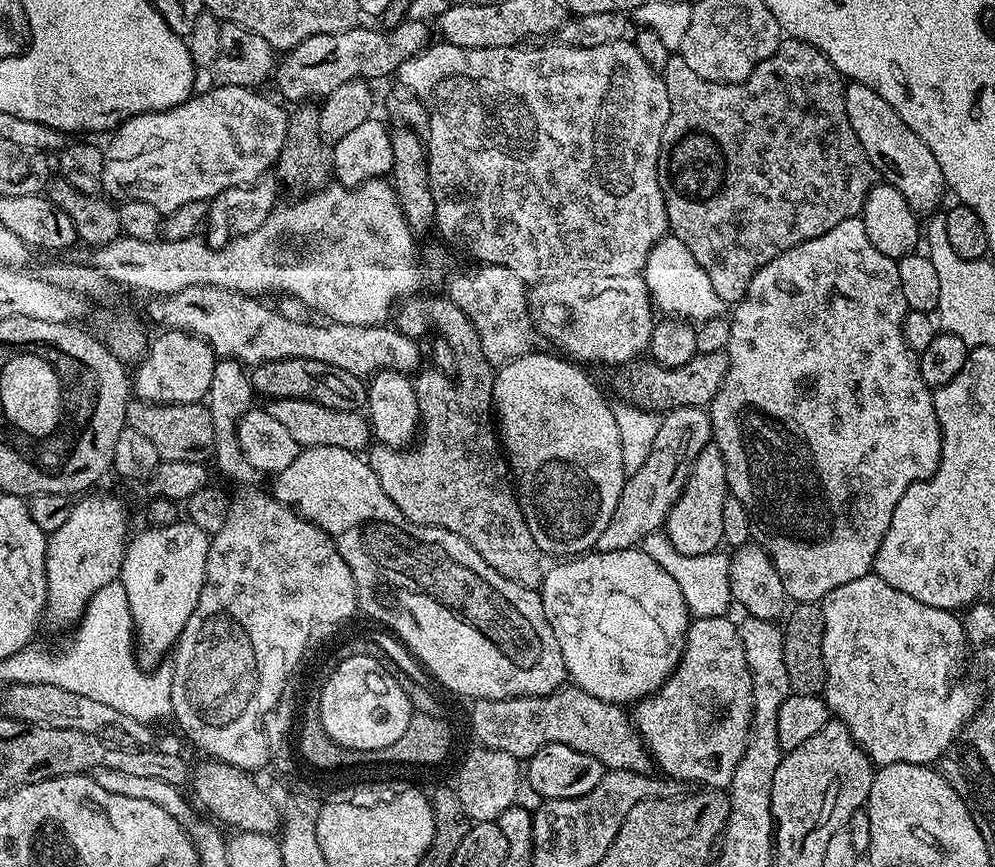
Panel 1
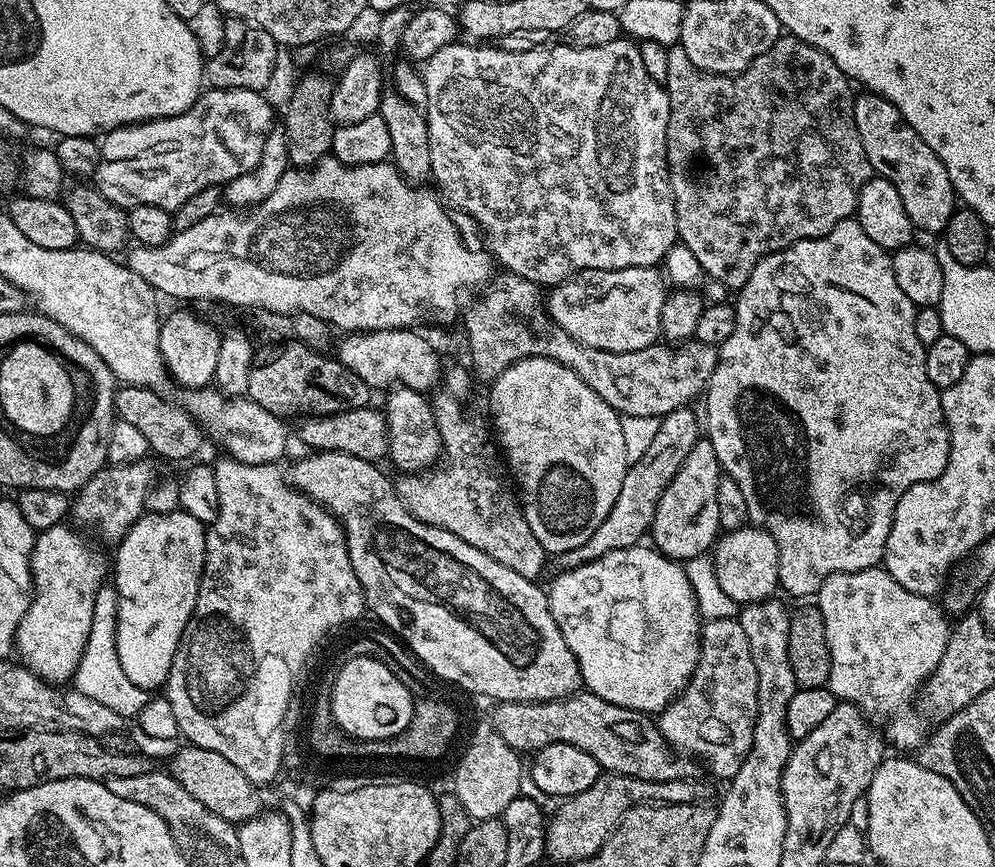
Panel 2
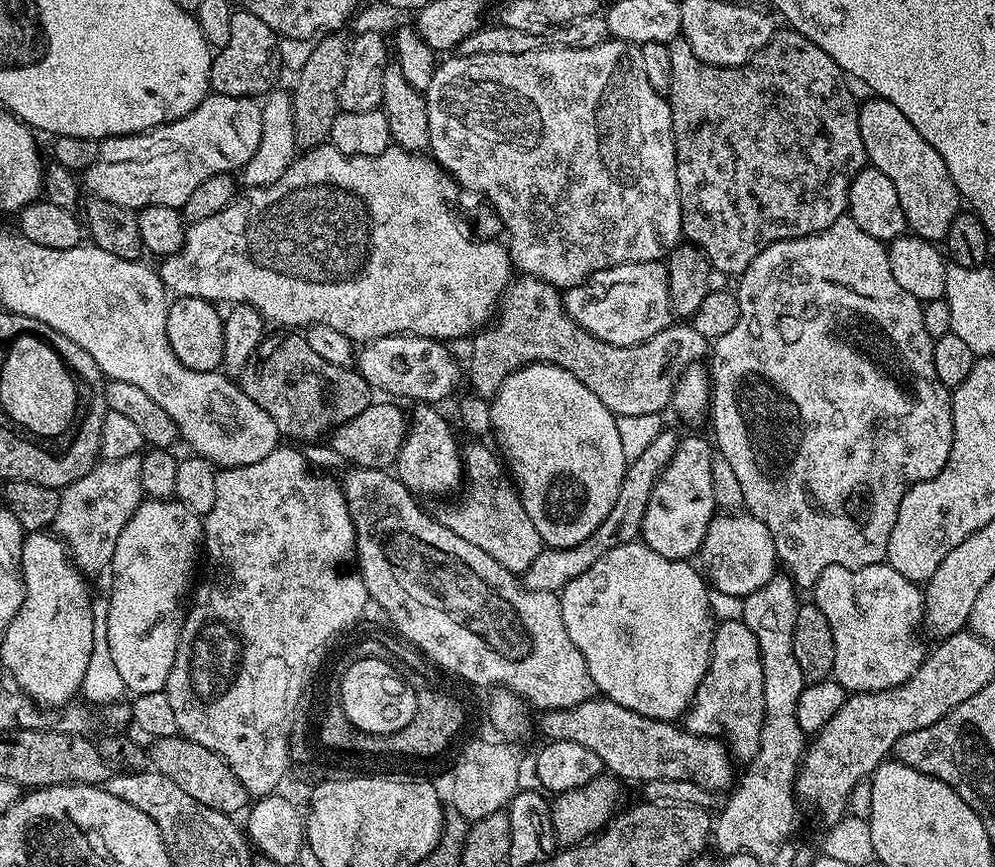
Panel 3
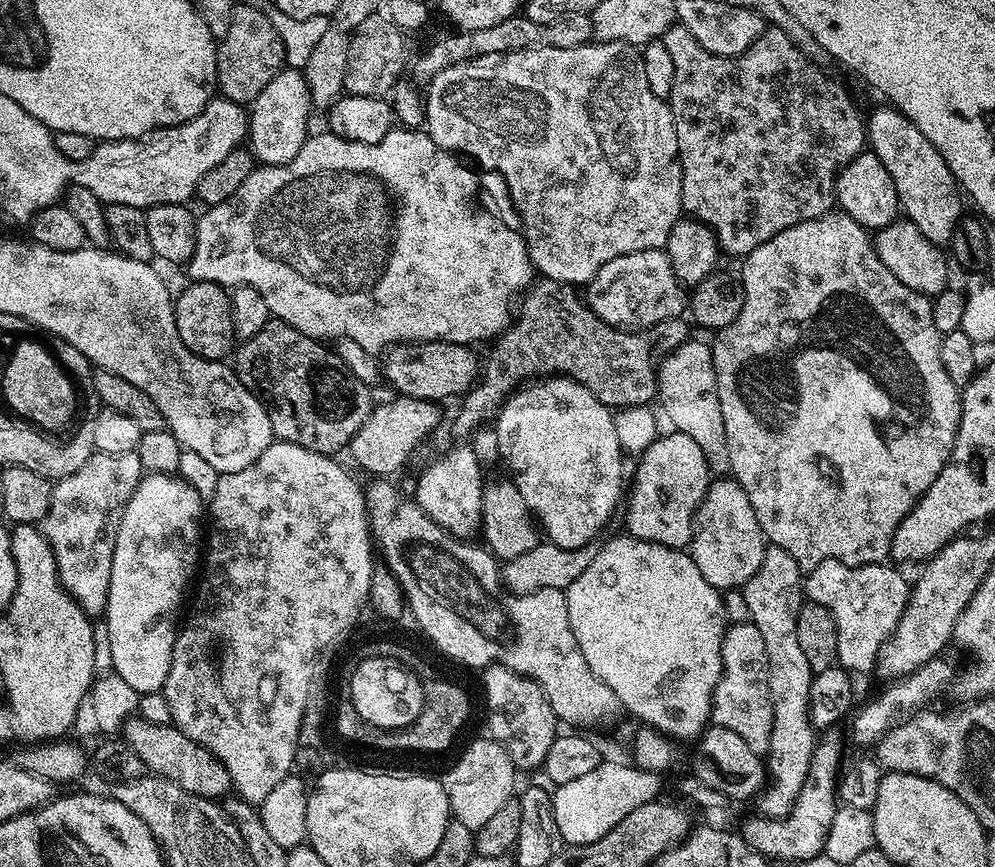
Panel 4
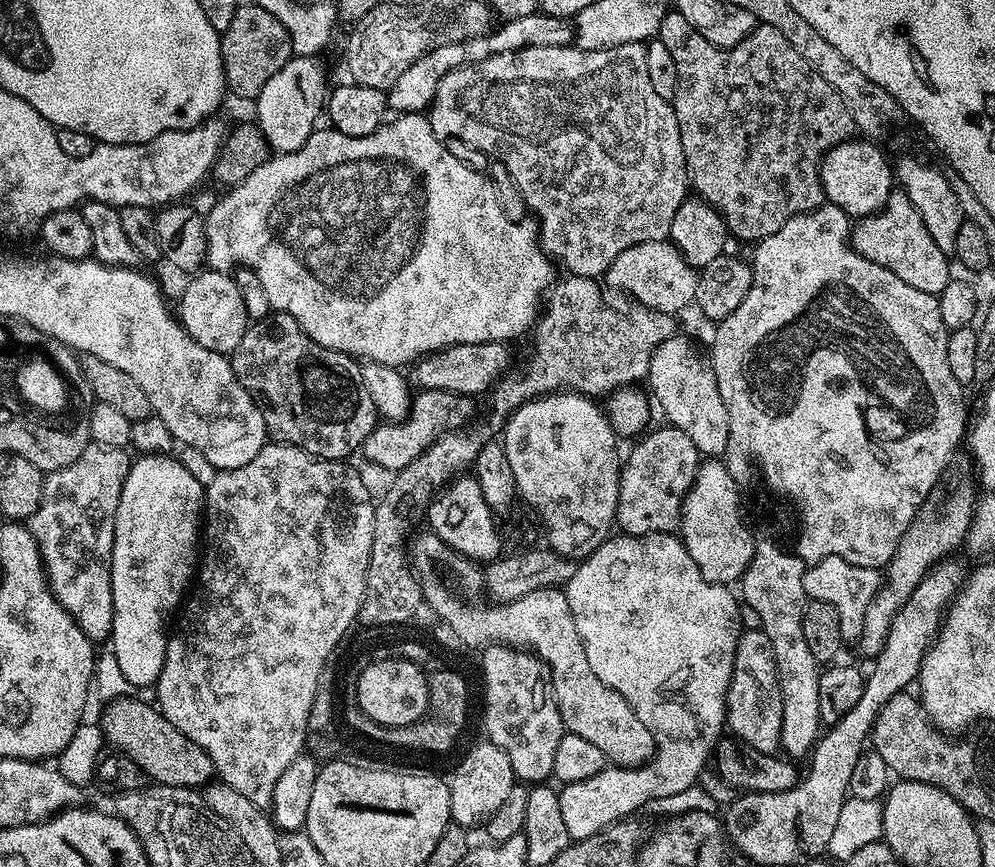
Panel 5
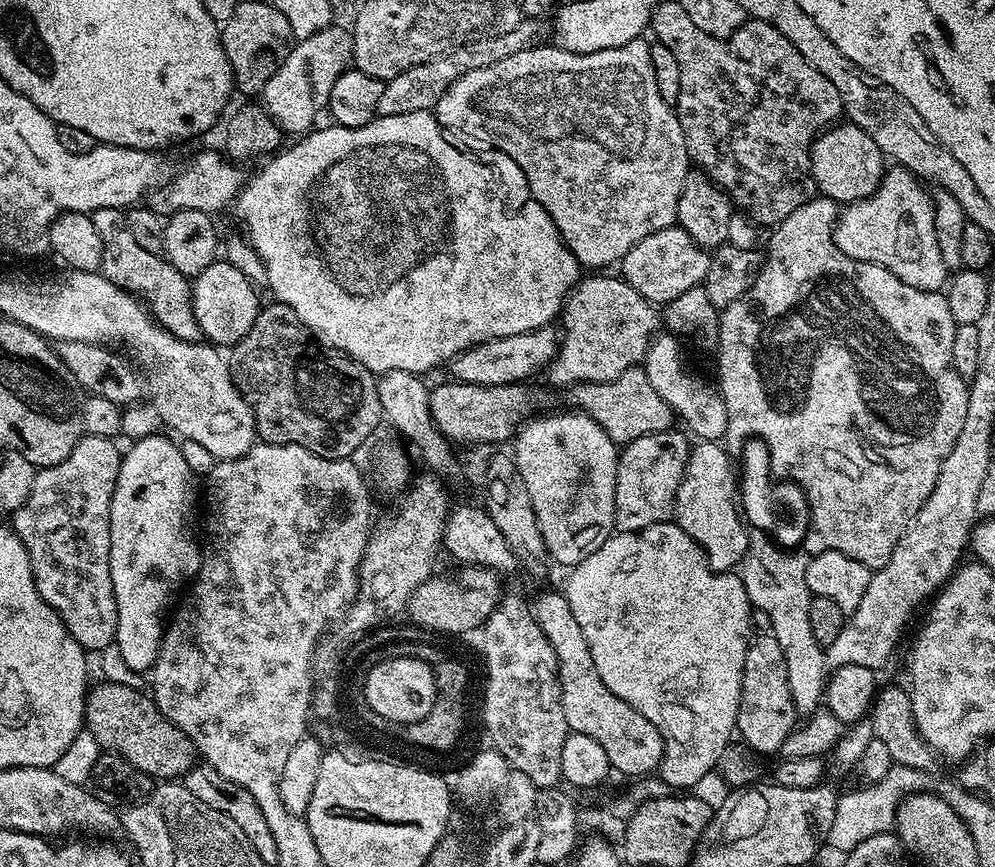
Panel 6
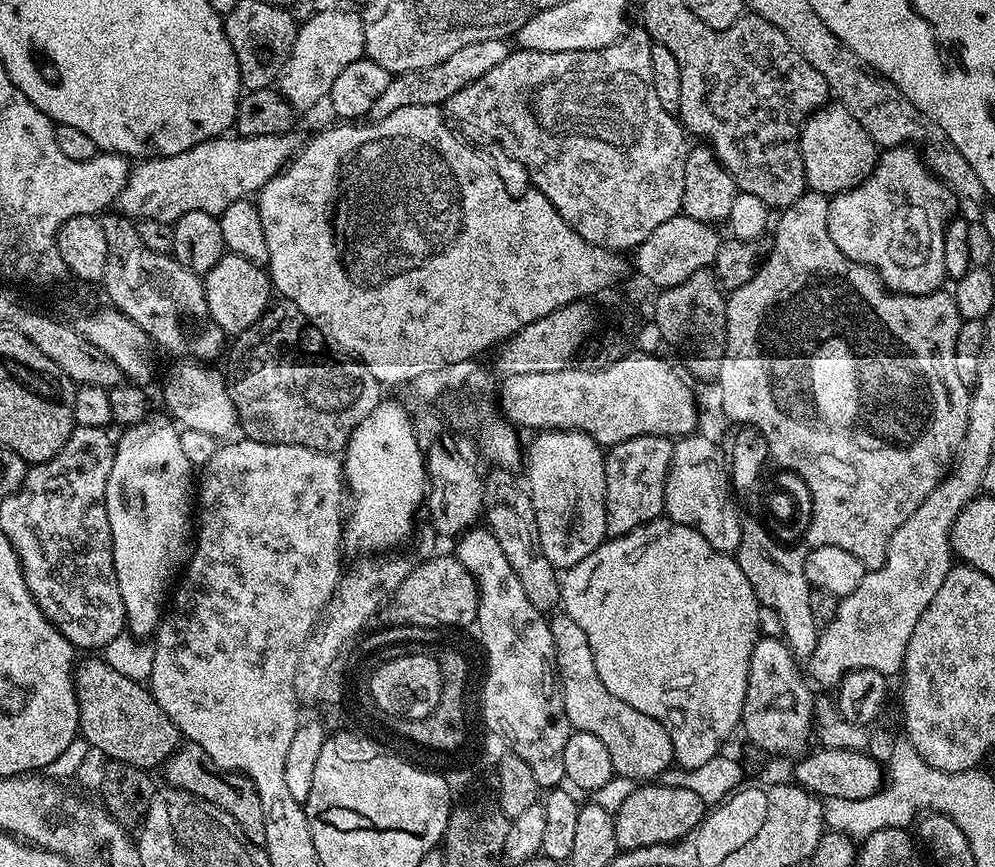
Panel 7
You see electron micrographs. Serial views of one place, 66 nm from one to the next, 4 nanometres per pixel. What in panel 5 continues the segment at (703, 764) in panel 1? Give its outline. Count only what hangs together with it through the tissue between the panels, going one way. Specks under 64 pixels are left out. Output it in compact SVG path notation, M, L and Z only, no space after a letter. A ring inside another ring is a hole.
M744 630L736 647L734 670L728 697L727 727L735 739L759 752L775 753L780 748L782 734L782 694L780 680L776 677L776 659L772 656L770 638L762 630Z

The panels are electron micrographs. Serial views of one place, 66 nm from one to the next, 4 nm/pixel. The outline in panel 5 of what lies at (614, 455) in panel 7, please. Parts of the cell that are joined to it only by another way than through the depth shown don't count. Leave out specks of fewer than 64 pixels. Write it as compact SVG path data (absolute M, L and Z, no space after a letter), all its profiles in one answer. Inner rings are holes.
M665 426L657 432L649 431L635 441L632 453L627 453L620 469L620 489L616 507L616 524L626 536L645 536L651 532L675 533L680 527L680 512L684 508L684 495L690 490L702 463L702 455L689 435L682 430Z

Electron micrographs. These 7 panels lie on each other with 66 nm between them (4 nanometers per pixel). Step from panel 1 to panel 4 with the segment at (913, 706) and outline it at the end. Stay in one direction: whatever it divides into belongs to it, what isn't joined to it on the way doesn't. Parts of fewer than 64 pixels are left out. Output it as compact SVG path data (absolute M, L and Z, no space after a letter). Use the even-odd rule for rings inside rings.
M837 560L818 562L814 570L803 577L805 597L818 606L826 606L838 630L836 659L849 674L871 673L882 646L892 636L898 618L908 602L909 581L891 563L863 564L855 568Z

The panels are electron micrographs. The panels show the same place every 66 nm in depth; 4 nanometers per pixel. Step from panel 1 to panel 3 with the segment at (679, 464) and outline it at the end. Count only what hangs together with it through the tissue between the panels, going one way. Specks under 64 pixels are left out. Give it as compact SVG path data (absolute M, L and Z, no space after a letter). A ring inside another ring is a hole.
M671 430L660 432L658 438L650 442L648 449L638 458L631 460L624 469L622 486L618 490L618 502L614 502L614 510L610 510L610 514L602 518L602 526L598 526L598 530L594 530L594 534L590 534L586 542L578 542L578 546L569 548L545 546L538 554L538 558L534 558L534 562L530 562L528 569L522 573L524 587L535 592L559 594L567 584L574 582L574 578L578 578L578 574L586 574L586 570L590 570L590 566L594 566L594 562L598 562L602 554L623 544L633 543L640 535L642 514L646 514L646 502L650 502L650 494L654 490L656 479L662 474L670 458L674 458L677 443L678 436L675 436Z

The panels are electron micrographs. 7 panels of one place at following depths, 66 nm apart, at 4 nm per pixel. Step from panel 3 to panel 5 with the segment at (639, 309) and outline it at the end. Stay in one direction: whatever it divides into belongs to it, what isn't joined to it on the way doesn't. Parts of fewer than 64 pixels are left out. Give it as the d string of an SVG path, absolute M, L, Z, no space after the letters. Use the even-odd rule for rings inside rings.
M670 239L642 242L622 250L618 258L608 267L606 284L609 289L617 288L620 292L629 292L637 305L652 308L656 312L680 314L687 304L691 305L696 298L697 269L688 264L680 255Z

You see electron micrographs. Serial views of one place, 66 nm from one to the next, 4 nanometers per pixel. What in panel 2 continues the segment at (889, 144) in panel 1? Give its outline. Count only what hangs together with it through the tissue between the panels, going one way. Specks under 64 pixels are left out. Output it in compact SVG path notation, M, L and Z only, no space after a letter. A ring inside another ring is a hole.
M864 90L861 93L854 102L854 122L873 173L886 178L886 182L898 190L898 198L902 198L902 206L906 206L906 214L910 214L913 229L943 233L946 222L950 222L958 207L958 197L952 188L950 174L946 174L946 166L942 166L938 154L922 142L914 126L902 118L889 100L877 92Z

